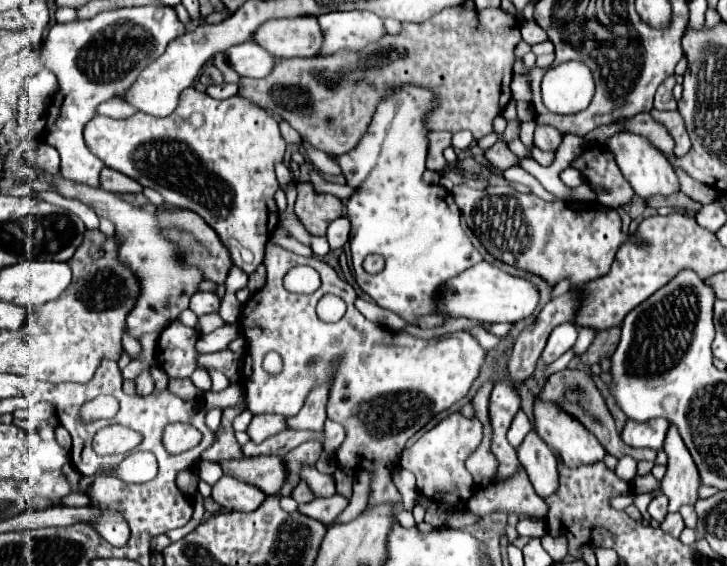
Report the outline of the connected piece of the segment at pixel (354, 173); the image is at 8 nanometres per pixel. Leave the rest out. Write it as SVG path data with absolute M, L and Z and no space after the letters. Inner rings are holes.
M398 85L390 89L390 95L382 97L374 111L374 123L367 129L360 143L348 155L330 155L334 163L342 169L346 183L358 187L358 195L352 195L346 209L352 221L350 231L350 247L352 247L352 263L356 271L356 283L384 309L390 309L404 317L410 323L418 323L420 315L438 313L436 297L440 285L450 277L456 277L470 265L482 261L482 255L474 249L474 245L462 227L460 227L460 209L456 207L452 195L442 186L426 185L422 181L422 173L426 169L428 155L428 125L426 117L434 109L436 95L418 85ZM370 253L380 253L386 259L384 271L370 275L362 269L362 261Z

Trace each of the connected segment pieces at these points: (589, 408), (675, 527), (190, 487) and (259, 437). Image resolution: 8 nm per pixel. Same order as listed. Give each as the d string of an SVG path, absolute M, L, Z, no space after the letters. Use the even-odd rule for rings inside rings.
M564 369L564 371L558 371L554 375L548 377L546 385L542 387L540 391L540 397L542 399L548 399L548 401L556 401L566 413L570 413L572 417L576 417L590 433L596 435L596 439L602 443L602 447L614 455L614 457L624 457L624 455L630 455L634 457L636 461L642 461L642 459L648 459L648 461L654 461L656 459L656 451L654 449L634 449L634 447L628 447L622 439L620 439L620 433L616 431L616 425L614 425L614 419L602 399L602 395L598 393L594 381L590 379L588 373L584 371L578 371L578 369Z
M668 513L666 519L662 521L660 529L666 531L666 533L670 533L672 537L680 537L680 533L682 533L682 529L684 529L684 521L682 521L682 517L680 517L678 513L674 513L674 515Z
M180 471L176 477L176 483L180 487L180 491L184 491L188 497L194 497L194 489L198 485L198 477L190 471Z
M254 415L250 427L248 427L248 435L254 443L262 443L264 439L280 433L282 429L286 429L284 425L284 419L286 417L280 417L280 415Z

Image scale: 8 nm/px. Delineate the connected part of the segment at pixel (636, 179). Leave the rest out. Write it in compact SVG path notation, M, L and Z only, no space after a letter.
M618 133L618 135L612 135L606 141L606 147L612 149L612 153L616 157L616 163L620 167L624 179L632 185L634 193L638 197L642 197L644 201L650 199L650 197L654 197L654 195L672 195L672 193L680 191L680 183L678 183L676 171L666 161L666 157L654 145L650 145L648 139L638 137L634 133Z

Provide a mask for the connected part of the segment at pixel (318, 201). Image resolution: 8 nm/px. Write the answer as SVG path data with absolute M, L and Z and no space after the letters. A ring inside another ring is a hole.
M296 183L296 215L312 235L324 235L330 221L342 215L342 201L330 193L314 191L312 183Z

